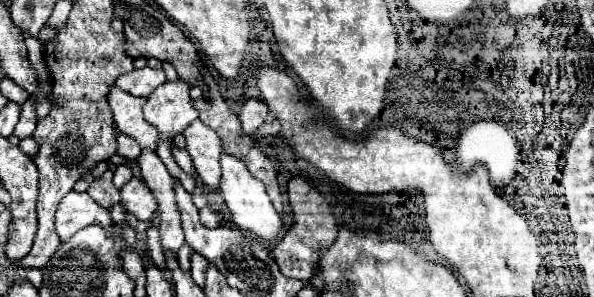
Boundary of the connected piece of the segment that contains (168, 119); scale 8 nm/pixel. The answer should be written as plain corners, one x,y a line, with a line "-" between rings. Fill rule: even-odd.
177,79
177,81
173,81
173,83
161,85
161,89
155,89
153,95
147,97
147,103
145,103
145,107
143,107
143,113
145,113
145,119
159,129
157,155
161,157
161,161
165,163
165,167
169,169
169,173
171,173
173,177
179,177
179,179
181,179
181,185
183,185
189,193
193,193
193,187
195,187
193,177
187,175
183,169
179,169
179,167
175,165
175,161
173,161
173,155
171,155
171,145
173,145
171,141
173,141
173,137
175,137
177,133
183,133
185,127
187,127
191,121
195,121
197,115
199,115
197,109
193,107
191,97
189,97
189,89
191,89
191,85
187,85
187,83
181,81
181,79

